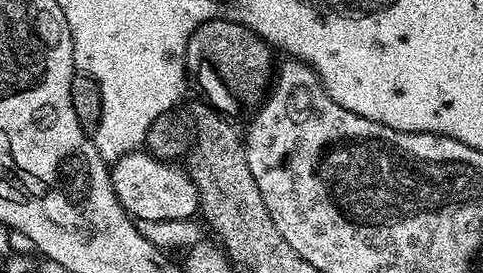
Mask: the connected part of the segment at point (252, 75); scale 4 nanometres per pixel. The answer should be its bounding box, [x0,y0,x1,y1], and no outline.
[186,17,276,113]

